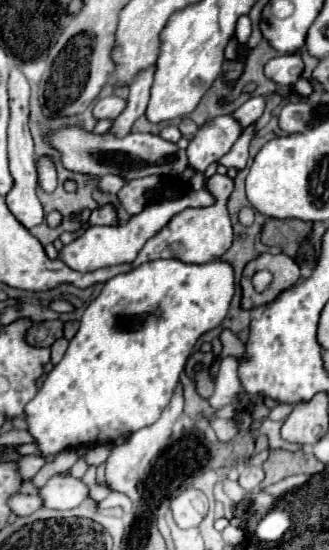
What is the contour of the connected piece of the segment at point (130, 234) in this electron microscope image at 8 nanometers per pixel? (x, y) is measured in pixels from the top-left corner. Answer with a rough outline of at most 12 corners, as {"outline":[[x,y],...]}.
{"outline":[[208,190],[158,200],[114,226],[90,226],[60,250],[78,272],[132,264],[144,242]]}

